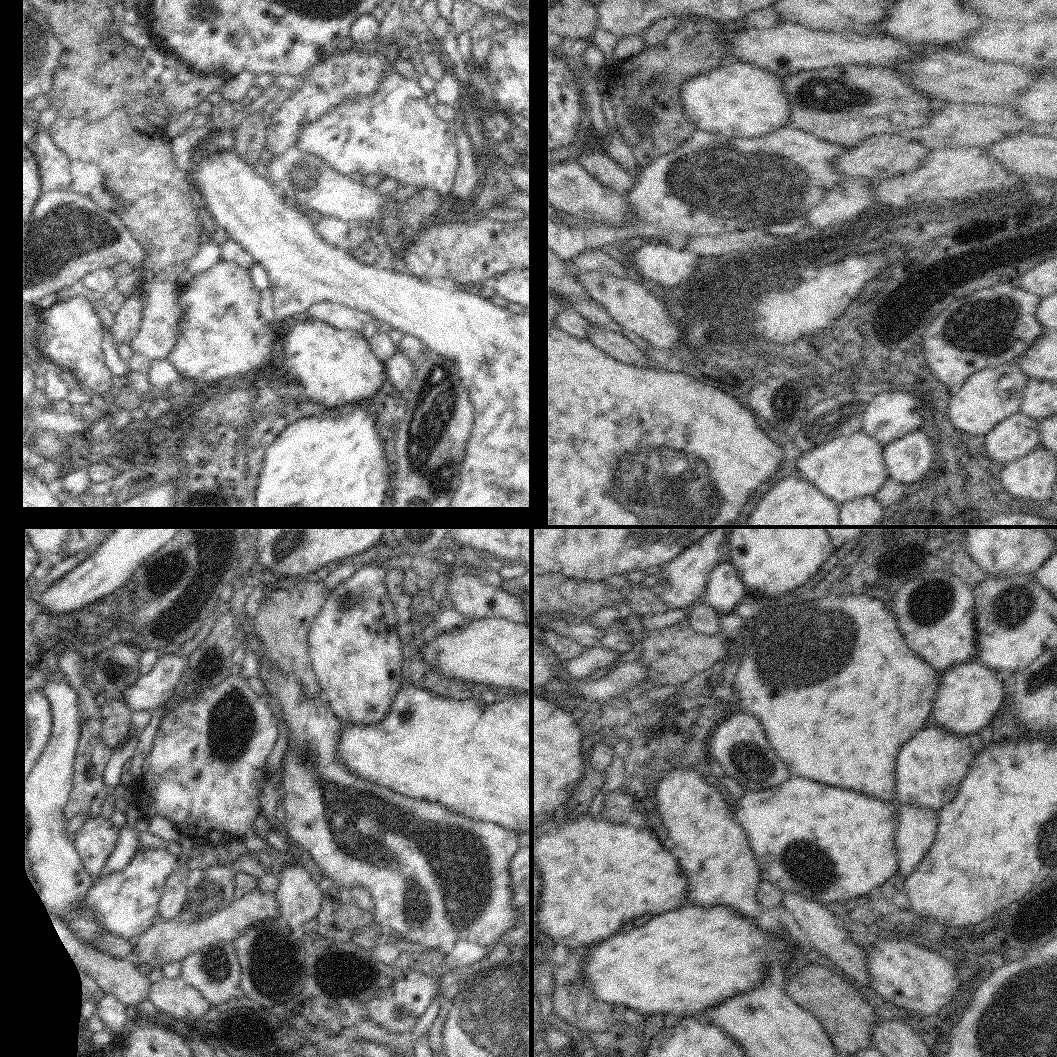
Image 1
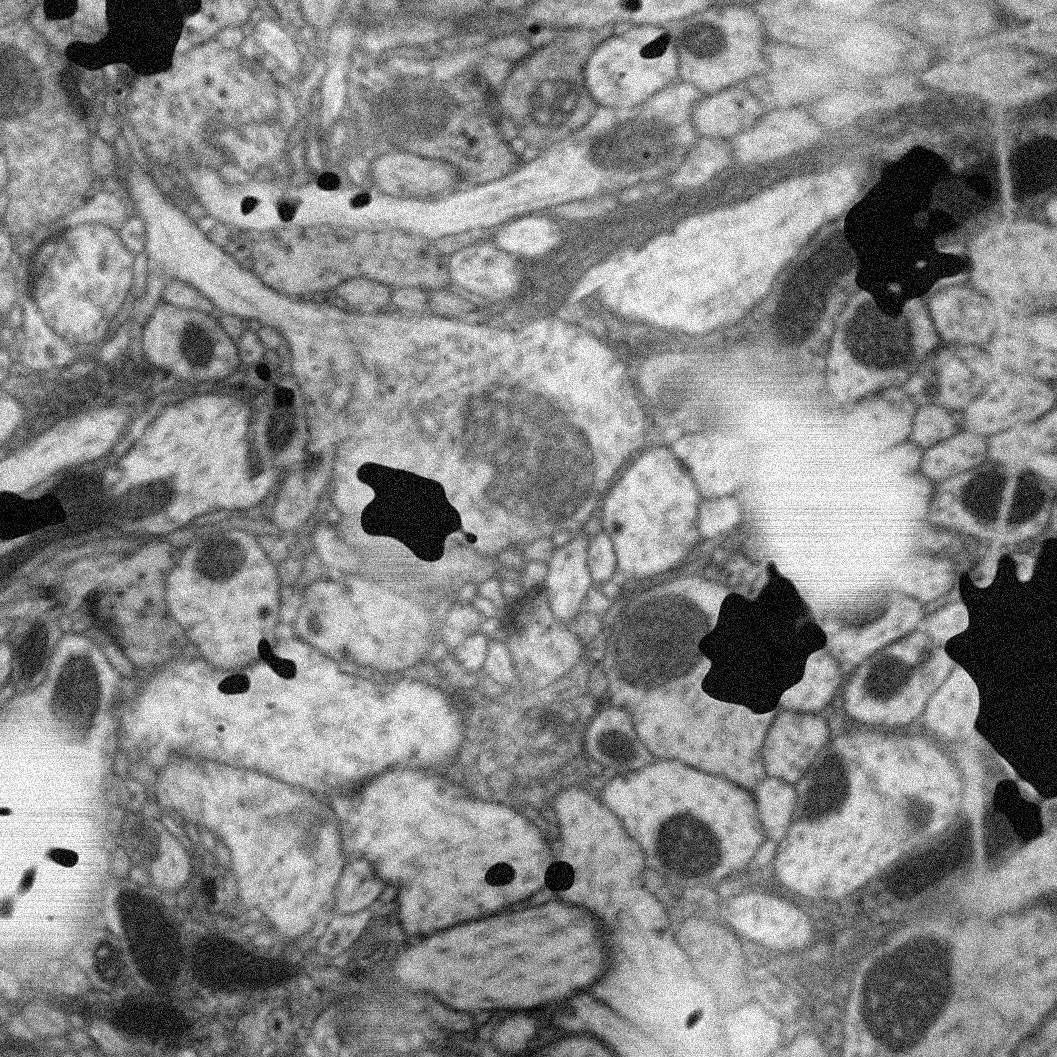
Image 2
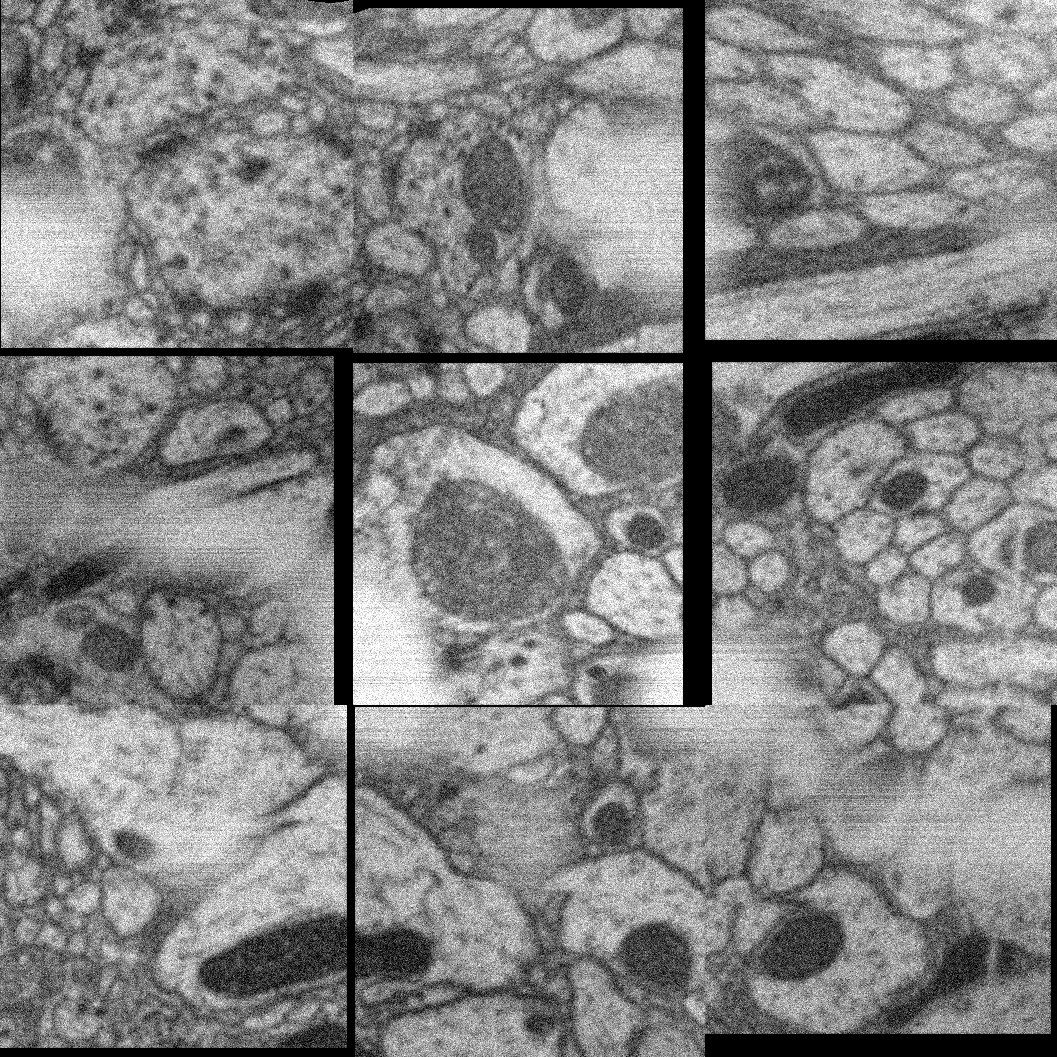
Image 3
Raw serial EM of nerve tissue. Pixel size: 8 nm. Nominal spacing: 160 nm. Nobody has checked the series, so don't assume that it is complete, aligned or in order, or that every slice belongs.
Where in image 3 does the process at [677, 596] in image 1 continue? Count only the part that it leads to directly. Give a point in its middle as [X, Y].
[582, 718]

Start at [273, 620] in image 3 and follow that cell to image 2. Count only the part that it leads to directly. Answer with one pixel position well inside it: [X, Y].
[329, 547]

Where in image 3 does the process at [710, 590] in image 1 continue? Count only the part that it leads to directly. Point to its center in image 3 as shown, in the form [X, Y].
[588, 629]

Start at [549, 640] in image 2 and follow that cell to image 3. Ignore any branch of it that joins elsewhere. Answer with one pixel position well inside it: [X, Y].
[490, 711]

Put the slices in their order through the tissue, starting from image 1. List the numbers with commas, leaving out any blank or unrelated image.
1, 2, 3

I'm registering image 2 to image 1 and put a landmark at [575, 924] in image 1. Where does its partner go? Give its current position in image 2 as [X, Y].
[454, 922]

